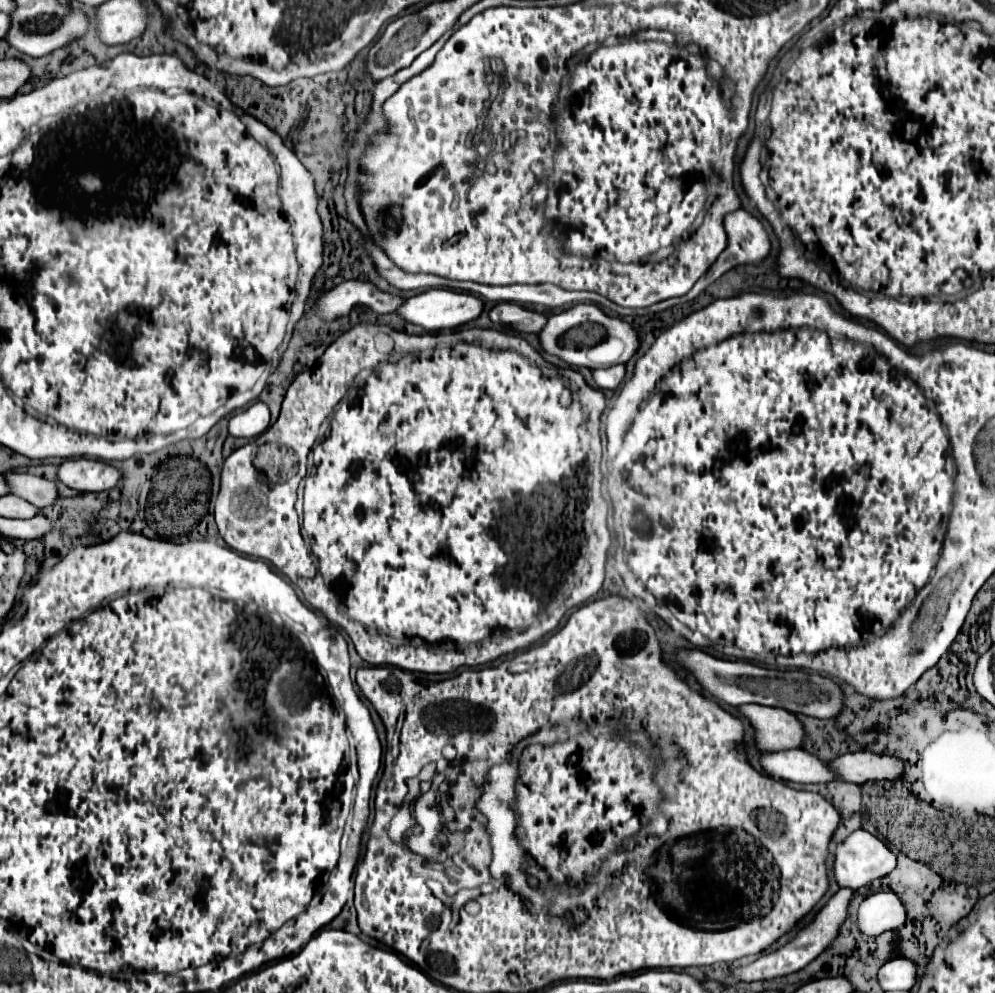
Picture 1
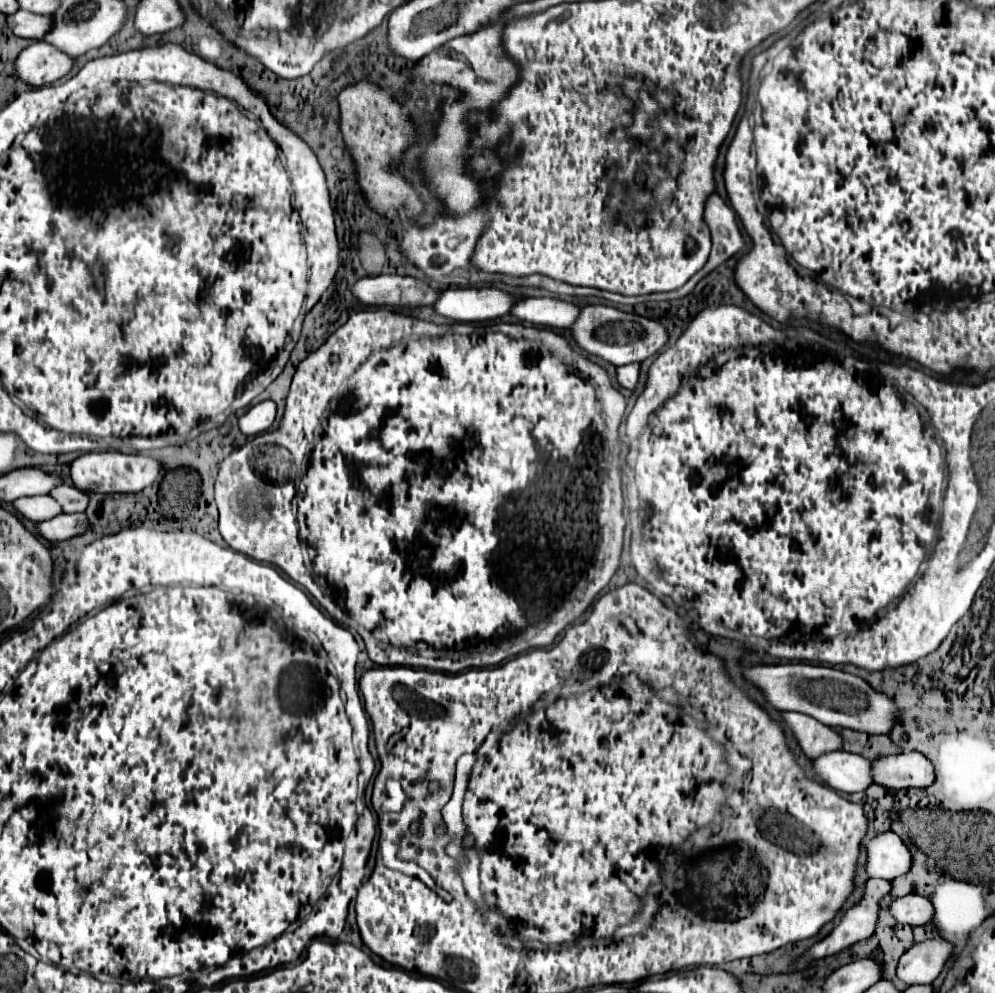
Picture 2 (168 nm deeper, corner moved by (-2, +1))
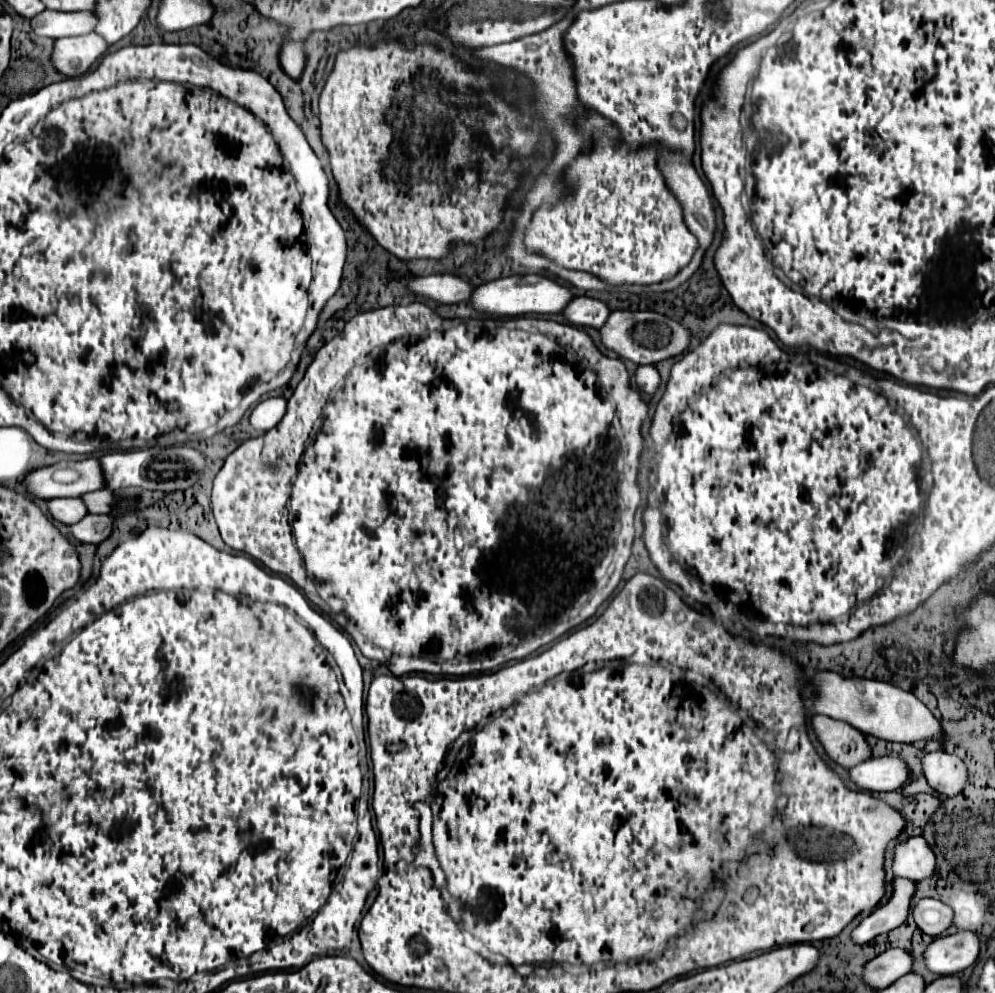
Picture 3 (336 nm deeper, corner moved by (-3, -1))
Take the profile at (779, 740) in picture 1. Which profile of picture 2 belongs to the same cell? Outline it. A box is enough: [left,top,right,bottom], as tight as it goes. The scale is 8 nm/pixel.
[782,712,842,758]

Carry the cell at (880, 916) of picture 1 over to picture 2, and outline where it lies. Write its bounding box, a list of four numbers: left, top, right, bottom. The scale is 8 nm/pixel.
[888,894,934,926]

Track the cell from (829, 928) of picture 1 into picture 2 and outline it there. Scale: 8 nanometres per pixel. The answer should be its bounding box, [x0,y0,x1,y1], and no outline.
[796,878,890,962]

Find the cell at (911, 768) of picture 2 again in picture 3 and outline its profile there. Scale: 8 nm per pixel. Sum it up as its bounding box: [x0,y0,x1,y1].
[923,750,969,796]

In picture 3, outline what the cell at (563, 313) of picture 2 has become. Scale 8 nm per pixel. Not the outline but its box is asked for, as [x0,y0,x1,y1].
[563,296,611,328]

